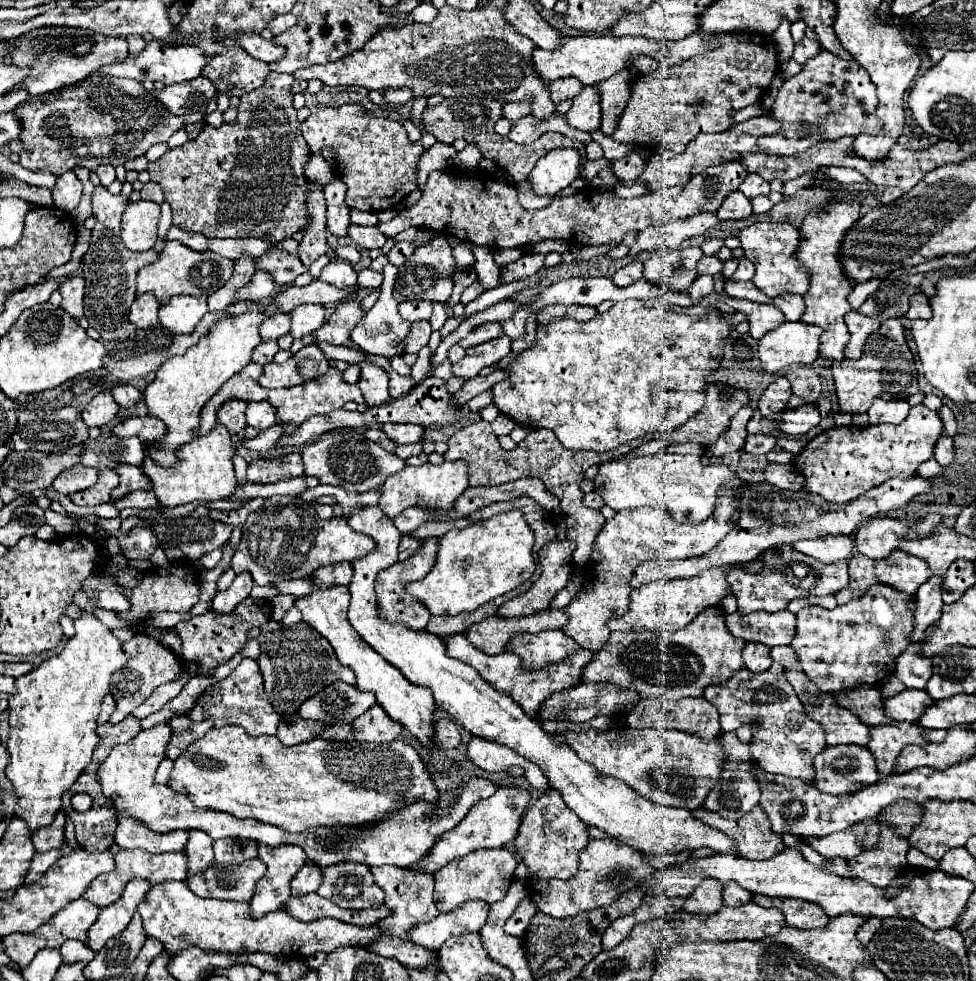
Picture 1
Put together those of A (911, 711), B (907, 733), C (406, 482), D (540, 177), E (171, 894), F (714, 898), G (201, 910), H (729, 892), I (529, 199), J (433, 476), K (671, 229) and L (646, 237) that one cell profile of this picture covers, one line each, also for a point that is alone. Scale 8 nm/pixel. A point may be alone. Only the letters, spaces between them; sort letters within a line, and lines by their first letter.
A
B
C J
D
E G
F
H
I
K L

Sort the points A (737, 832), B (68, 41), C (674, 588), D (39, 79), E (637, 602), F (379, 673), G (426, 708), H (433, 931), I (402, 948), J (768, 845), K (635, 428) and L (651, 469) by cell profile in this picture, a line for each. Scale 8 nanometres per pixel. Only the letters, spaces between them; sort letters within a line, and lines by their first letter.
A J
B D
C E
F G
H
I
K
L

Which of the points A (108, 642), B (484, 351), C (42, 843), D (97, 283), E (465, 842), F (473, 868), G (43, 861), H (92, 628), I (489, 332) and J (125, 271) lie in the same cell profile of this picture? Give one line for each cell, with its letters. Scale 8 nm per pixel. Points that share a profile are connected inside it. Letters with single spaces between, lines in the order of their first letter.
A H
B
C
D J
E
F
G
I

